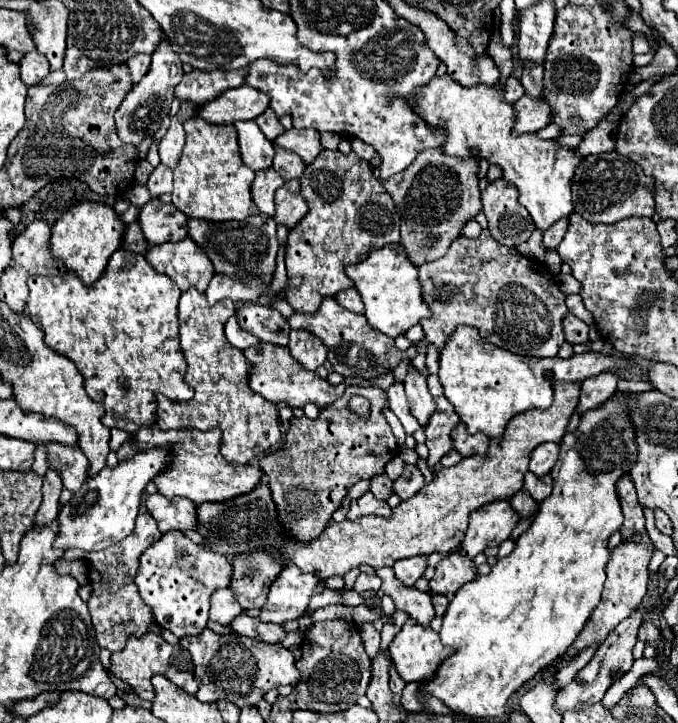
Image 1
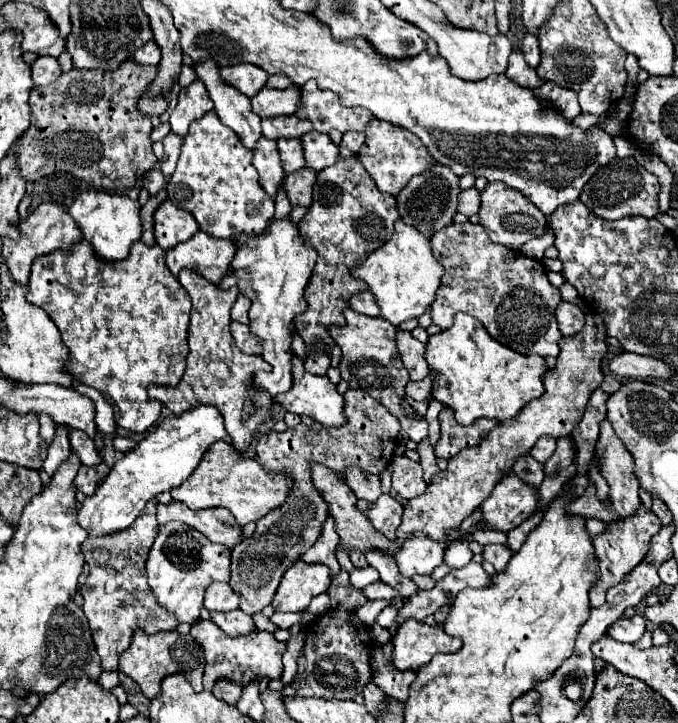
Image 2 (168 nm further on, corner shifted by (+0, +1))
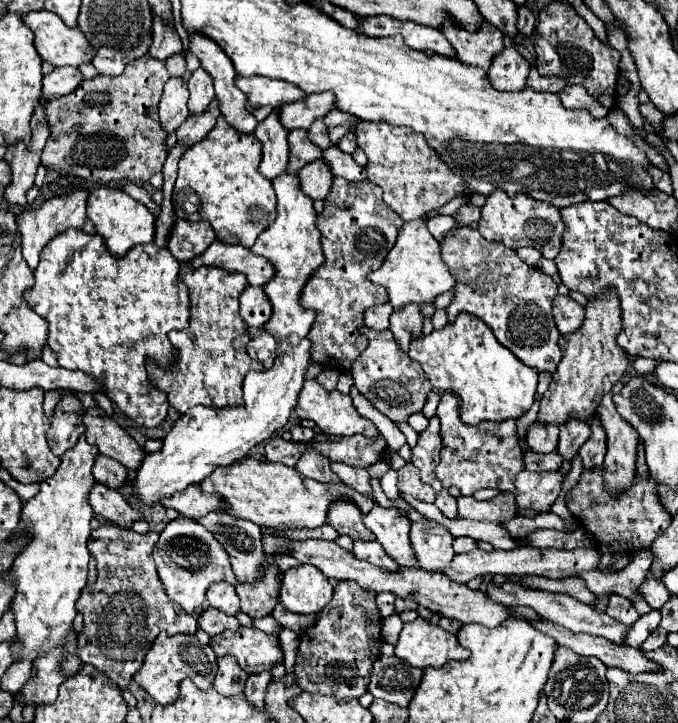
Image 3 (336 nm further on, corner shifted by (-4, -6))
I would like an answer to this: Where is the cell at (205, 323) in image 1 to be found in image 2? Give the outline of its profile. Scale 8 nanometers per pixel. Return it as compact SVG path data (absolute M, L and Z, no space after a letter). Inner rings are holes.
M183 269L179 273L179 283L191 297L193 309L191 309L191 325L189 325L189 357L187 357L187 369L177 387L157 387L149 385L149 395L159 399L173 415L183 415L187 409L195 409L197 405L213 405L221 411L225 419L225 429L231 435L231 445L235 451L243 453L249 449L257 427L265 425L273 419L273 405L275 401L267 397L267 393L259 393L253 385L253 377L257 371L267 371L271 365L263 361L259 355L247 355L235 347L235 341L229 333L229 309L237 299L237 291L231 287L227 291L219 291L217 285L203 279L199 273ZM249 397L255 397L255 413L247 421L243 421L243 407Z

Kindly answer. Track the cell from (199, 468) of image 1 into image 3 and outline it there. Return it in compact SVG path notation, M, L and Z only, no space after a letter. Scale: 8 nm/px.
M253 458L231 464L227 468L217 468L211 476L207 476L207 480L203 480L201 490L209 494L221 494L229 504L229 512L233 512L237 518L245 518L259 526L275 530L323 526L327 522L327 508L331 500L339 500L339 496L343 496L343 500L355 500L363 514L367 514L375 506L375 500L371 496L363 496L341 482L321 484L305 476L301 478L295 468L289 468L285 464L271 464Z

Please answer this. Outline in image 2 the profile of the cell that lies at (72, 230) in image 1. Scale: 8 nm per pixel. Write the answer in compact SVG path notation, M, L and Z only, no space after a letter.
M85 191L81 193L73 205L69 207L69 215L79 225L83 239L91 243L95 255L101 261L119 261L129 255L133 241L141 237L141 219L139 219L139 203L131 201L127 195L115 195L105 191Z

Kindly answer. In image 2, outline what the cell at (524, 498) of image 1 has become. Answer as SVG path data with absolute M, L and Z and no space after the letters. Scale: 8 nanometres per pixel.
M523 455L515 465L513 465L513 473L523 481L527 483L529 487L537 489L543 481L543 465L537 463L531 455Z

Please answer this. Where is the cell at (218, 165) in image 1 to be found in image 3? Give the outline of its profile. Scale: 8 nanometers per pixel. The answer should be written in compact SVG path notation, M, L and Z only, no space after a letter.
M219 116L215 128L201 142L187 148L179 160L179 176L173 190L177 218L187 218L191 222L209 220L221 242L251 248L277 214L275 190L271 180L259 172L259 162L259 140L253 134L235 132L235 128L229 128L223 116Z

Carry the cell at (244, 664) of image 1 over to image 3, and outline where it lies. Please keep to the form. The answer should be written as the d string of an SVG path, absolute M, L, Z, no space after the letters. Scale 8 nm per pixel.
M243 626L235 632L223 632L219 636L213 636L211 648L217 656L233 654L247 674L261 674L265 670L271 670L275 662L283 658L275 634Z

